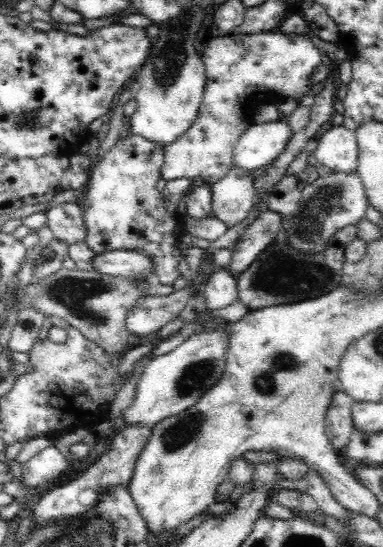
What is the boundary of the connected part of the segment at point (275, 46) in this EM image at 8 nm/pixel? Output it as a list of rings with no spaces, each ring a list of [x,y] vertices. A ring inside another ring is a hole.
[[[278,29],[275,31],[269,30],[268,32],[260,31],[260,33],[232,33],[228,36],[222,36],[216,34],[208,40],[204,51],[201,54],[203,62],[206,68],[206,81],[204,87],[204,93],[202,93],[202,99],[200,105],[198,105],[198,113],[196,113],[196,119],[188,126],[188,129],[184,129],[184,133],[180,133],[170,145],[165,146],[165,158],[162,164],[161,175],[166,181],[172,181],[172,179],[180,179],[180,177],[186,177],[191,182],[196,178],[202,179],[206,184],[216,183],[224,174],[233,166],[232,155],[236,141],[244,133],[245,129],[248,129],[250,125],[254,123],[252,114],[254,110],[265,103],[269,103],[275,100],[286,99],[288,97],[295,97],[300,93],[310,93],[310,87],[313,85],[310,81],[310,73],[314,71],[315,67],[318,67],[322,63],[322,52],[316,48],[316,45],[312,43],[308,34],[296,34],[296,33],[282,33]]]

